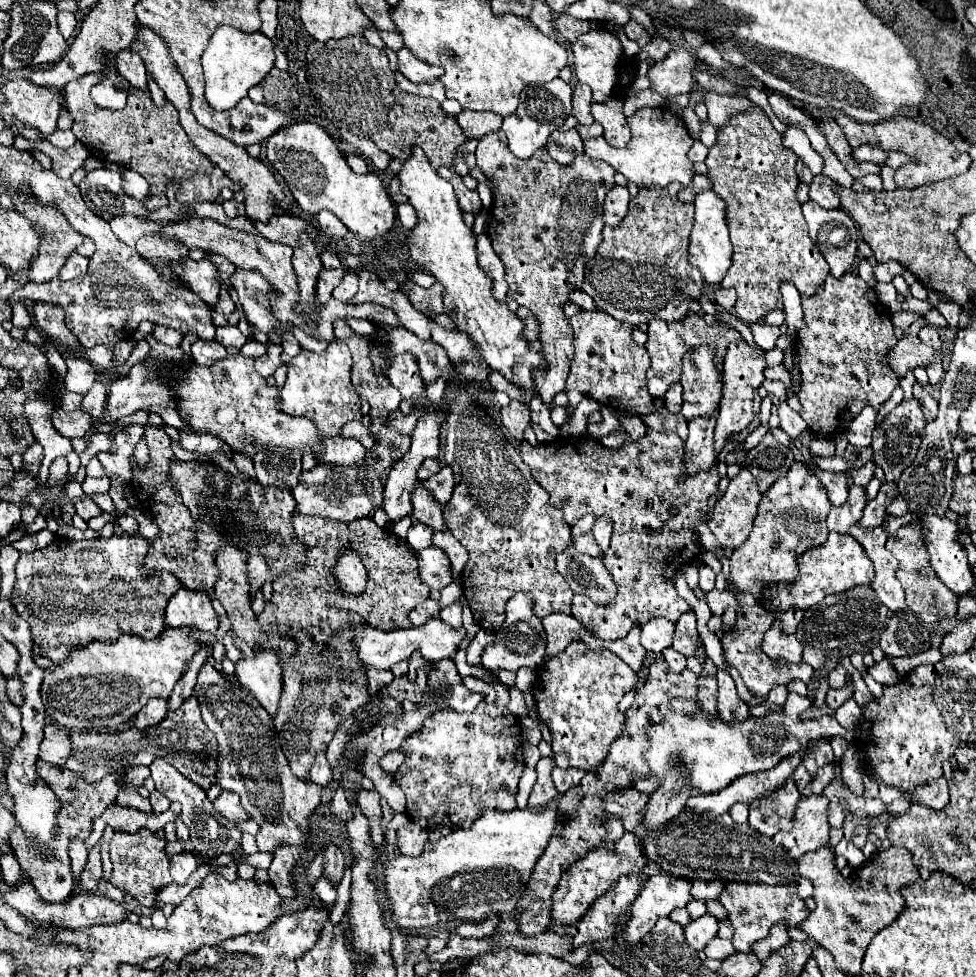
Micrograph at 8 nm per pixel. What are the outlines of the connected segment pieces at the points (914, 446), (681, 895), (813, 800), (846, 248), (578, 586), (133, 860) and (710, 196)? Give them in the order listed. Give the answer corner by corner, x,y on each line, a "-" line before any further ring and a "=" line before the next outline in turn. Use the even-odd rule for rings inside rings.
911,397
911,399
903,399
887,417
885,421
875,429
875,435
873,435
873,443
871,443
871,449
873,449
873,463
879,465
883,471
885,471
885,481
893,481
897,483
901,473
915,461
915,455
919,451
919,445
921,445
921,439
925,435
925,415
921,411
921,403
=
657,873
649,877
639,897
631,905
631,919
625,925
625,939
635,945
655,927
657,919
669,917
673,909
687,907
691,901
691,881
683,877
673,877
669,873
=
825,795
801,797
793,813
793,827
779,833
779,845
793,857
799,859
807,851
817,851
829,843
829,821
827,821
=
807,201
803,215
809,225
811,241
819,247
831,267
831,275
845,275
857,255
857,229
843,209
823,209
=
569,545
557,555
555,563
557,571
567,579
573,593
587,595
595,603
611,603
611,599
615,599
615,581
603,567
601,559
591,559
=
141,829
137,833
115,831
111,839
113,871
109,881
115,887
121,887
123,891
131,893
141,905
151,907
155,901
155,893
173,881
169,875
169,855
165,853
165,845
167,841
164,831
155,831
155,833
147,829
=
711,189
701,191
695,197
695,223
689,237
689,263
701,271
705,283
719,285
731,265
731,255
733,249
729,243
729,229
725,225
725,205

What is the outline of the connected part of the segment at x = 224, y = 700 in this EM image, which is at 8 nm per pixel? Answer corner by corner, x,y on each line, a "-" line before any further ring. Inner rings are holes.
209,661
199,671
195,697
199,699
203,721
219,745
215,771
217,783
223,789
239,793
243,807
257,823
261,823
261,829
257,833
259,851
275,853
269,867
271,883
279,889
279,895
293,899
297,897
297,891
293,885
291,869
305,853
305,839
309,833
307,817
311,817
315,807
321,803
322,787
311,781
301,781
293,775
289,761
285,759
277,741
273,717
245,687
237,687
237,683
229,681
-
281,841
289,845
277,845

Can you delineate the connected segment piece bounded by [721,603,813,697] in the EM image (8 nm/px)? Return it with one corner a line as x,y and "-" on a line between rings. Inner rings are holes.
751,603
749,607
743,607
743,621
737,621
737,631
731,631
731,633
725,633
721,641
725,641
725,659
731,663
731,667
735,667
745,683
745,687
749,689
751,695
761,695
761,697
767,697
767,693
775,687
775,685
787,685
789,681
793,679
803,679
805,683
811,679
811,673
813,673
813,667
807,665
807,663
777,663
773,659
769,659
763,649
761,649
761,641
763,641
763,635
765,631
771,627
771,621
773,619
779,619
781,625
783,625
783,631
785,633
795,633
795,627
799,625
799,619
803,617
803,611
795,611
795,607
791,607
789,611
785,613
769,613
767,611
759,611
759,607
755,607
755,603

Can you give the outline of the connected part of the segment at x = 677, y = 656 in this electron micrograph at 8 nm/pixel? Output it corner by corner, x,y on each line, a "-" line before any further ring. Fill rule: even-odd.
667,649
667,651
663,651
663,657
665,657
665,661
669,663
669,667
671,667
671,671
683,671
685,669
685,657
679,653
679,651
675,651
675,649

